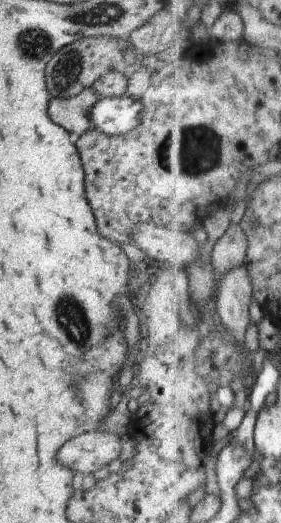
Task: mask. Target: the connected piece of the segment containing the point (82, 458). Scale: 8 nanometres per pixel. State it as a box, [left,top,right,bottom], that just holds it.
[58,429,120,476]

